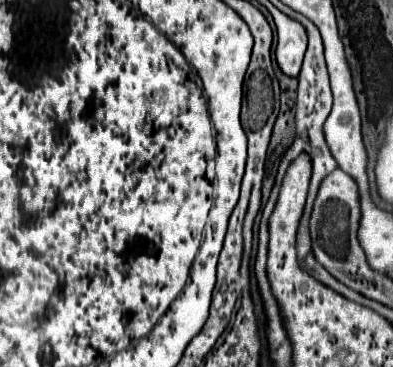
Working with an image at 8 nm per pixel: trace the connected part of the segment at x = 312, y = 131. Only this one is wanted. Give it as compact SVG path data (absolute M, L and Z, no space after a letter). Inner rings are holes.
M285 4L279 6L279 10L283 10L289 18L297 20L299 24L305 26L307 30L307 36L309 36L309 46L307 46L307 52L305 52L305 60L303 60L303 68L297 76L299 80L299 86L297 86L297 104L295 104L295 140L291 144L291 148L287 148L287 152L283 154L283 160L279 162L279 170L277 170L277 176L281 178L287 164L299 154L299 152L307 152L311 156L311 162L313 162L313 172L311 172L311 184L309 188L319 188L321 180L337 168L337 162L333 160L327 144L325 144L325 136L323 136L323 122L325 118L329 116L331 112L331 90L329 90L329 76L327 76L327 68L325 68L325 58L323 58L323 42L321 42L321 34L319 30L305 18L301 16L299 12L287 8Z

